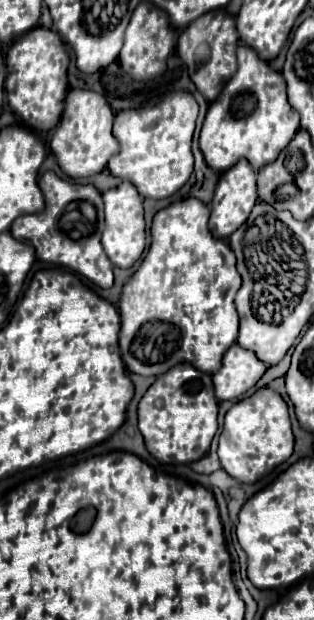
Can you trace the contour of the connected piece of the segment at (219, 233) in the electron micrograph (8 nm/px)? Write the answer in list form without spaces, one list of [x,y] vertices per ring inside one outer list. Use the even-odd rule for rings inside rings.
[[[241,159],[235,167],[225,171],[217,183],[211,205],[209,231],[217,239],[227,239],[247,221],[255,203],[255,173],[247,159]]]

